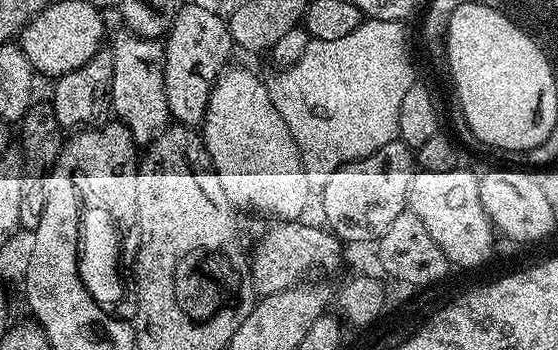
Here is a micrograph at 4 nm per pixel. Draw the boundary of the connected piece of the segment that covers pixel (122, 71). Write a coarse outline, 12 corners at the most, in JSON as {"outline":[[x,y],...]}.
{"outline":[[160,39],[110,44],[110,111],[137,144],[169,126]]}

